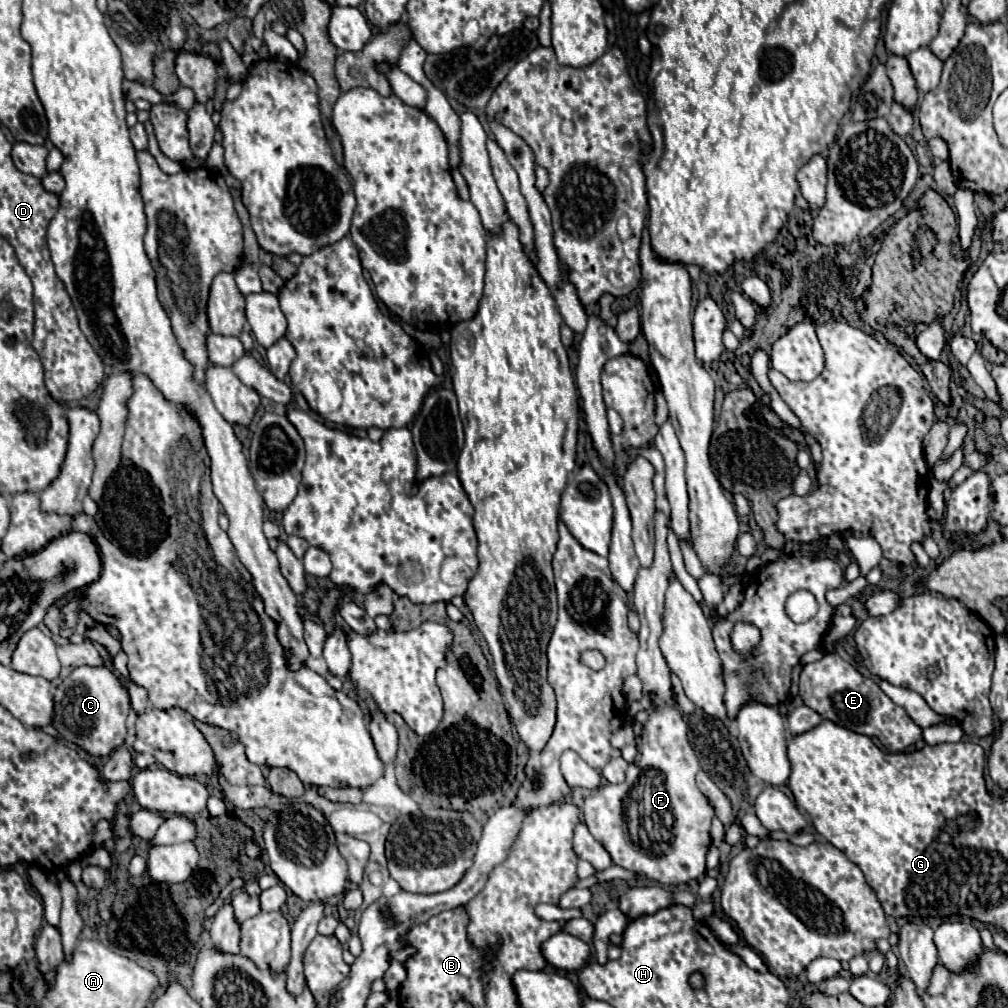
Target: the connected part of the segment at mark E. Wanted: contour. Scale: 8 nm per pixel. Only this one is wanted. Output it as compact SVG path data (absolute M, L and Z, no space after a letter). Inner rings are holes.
M827 653L821 661L805 665L799 681L799 697L807 707L815 709L823 719L829 719L849 731L875 737L889 751L903 751L923 737L923 729L907 715L903 707L895 705L873 679L863 677L837 653Z

